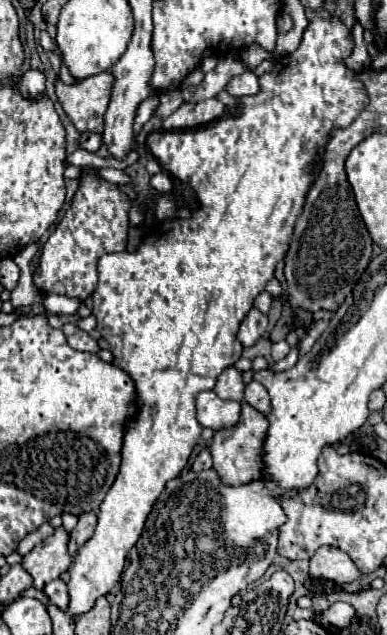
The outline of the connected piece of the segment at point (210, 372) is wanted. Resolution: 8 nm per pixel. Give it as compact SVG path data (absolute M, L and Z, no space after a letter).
M315 18L311 20L311 24L307 26L307 30L303 32L303 40L299 44L299 48L287 58L281 56L273 70L263 74L259 78L259 84L261 84L261 92L257 96L245 96L241 98L241 104L243 104L243 110L239 116L227 116L227 118L219 118L217 122L209 124L209 126L203 126L203 128L195 128L195 130L179 130L179 132L169 132L169 130L159 130L159 132L151 132L147 136L147 146L151 150L151 154L159 160L159 164L163 166L163 170L171 172L173 176L177 176L179 180L187 182L199 196L199 202L201 202L201 208L193 212L193 216L189 220L171 220L171 224L163 224L159 232L147 236L139 246L137 250L133 252L113 252L113 254L105 254L99 258L97 262L97 272L99 272L99 282L97 282L97 288L93 292L93 316L97 318L97 330L101 332L101 336L109 342L109 350L113 352L115 360L113 360L113 366L125 370L133 384L135 384L135 392L137 392L137 412L133 418L127 420L125 424L125 432L123 432L123 448L121 448L121 468L119 468L119 474L113 482L113 486L109 488L105 500L101 502L101 508L99 508L99 522L97 522L97 528L95 528L95 534L87 540L85 546L79 548L77 556L73 558L73 566L71 566L71 580L69 580L69 596L71 596L71 602L69 602L69 614L75 618L83 612L87 612L89 608L93 608L93 602L97 600L97 596L105 596L107 592L113 590L113 586L119 582L121 574L123 574L123 568L125 568L125 560L127 560L127 554L129 550L135 546L135 542L139 540L141 536L141 530L143 530L143 524L145 524L145 518L147 514L151 512L157 496L165 490L165 484L173 478L179 476L179 472L187 466L187 460L193 452L193 446L197 444L199 436L201 436L201 430L203 426L197 422L195 418L195 396L203 390L211 390L215 386L215 380L217 376L233 366L239 358L241 358L241 352L243 352L243 346L241 342L237 340L237 328L241 324L241 320L245 318L245 312L249 312L249 308L253 308L253 300L259 292L265 290L265 284L273 278L273 272L275 272L275 264L285 256L287 248L289 248L289 240L291 240L291 234L293 234L293 224L297 220L297 216L301 214L301 208L303 208L303 202L305 202L305 194L307 190L311 188L315 176L313 176L313 164L315 164L315 156L319 152L321 146L327 144L329 140L329 132L333 128L345 128L345 124L351 124L355 118L357 118L357 112L365 106L365 92L363 92L363 86L361 82L357 80L357 76L341 62L345 56L349 56L353 52L353 38L351 38L351 32L345 28L345 24L341 20L335 20L335 18Z

